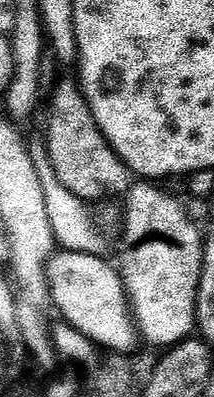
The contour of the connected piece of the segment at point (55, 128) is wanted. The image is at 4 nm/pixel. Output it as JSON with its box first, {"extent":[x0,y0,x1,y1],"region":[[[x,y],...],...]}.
{"extent":[45,79,133,202],"region":[[[74,79],[59,82],[49,97],[51,117],[47,120],[45,139],[53,169],[65,190],[73,190],[77,198],[88,202],[107,200],[110,196],[122,197],[131,189],[133,174],[125,162],[109,146],[105,134],[93,118],[93,110],[83,96],[83,89]]]}

